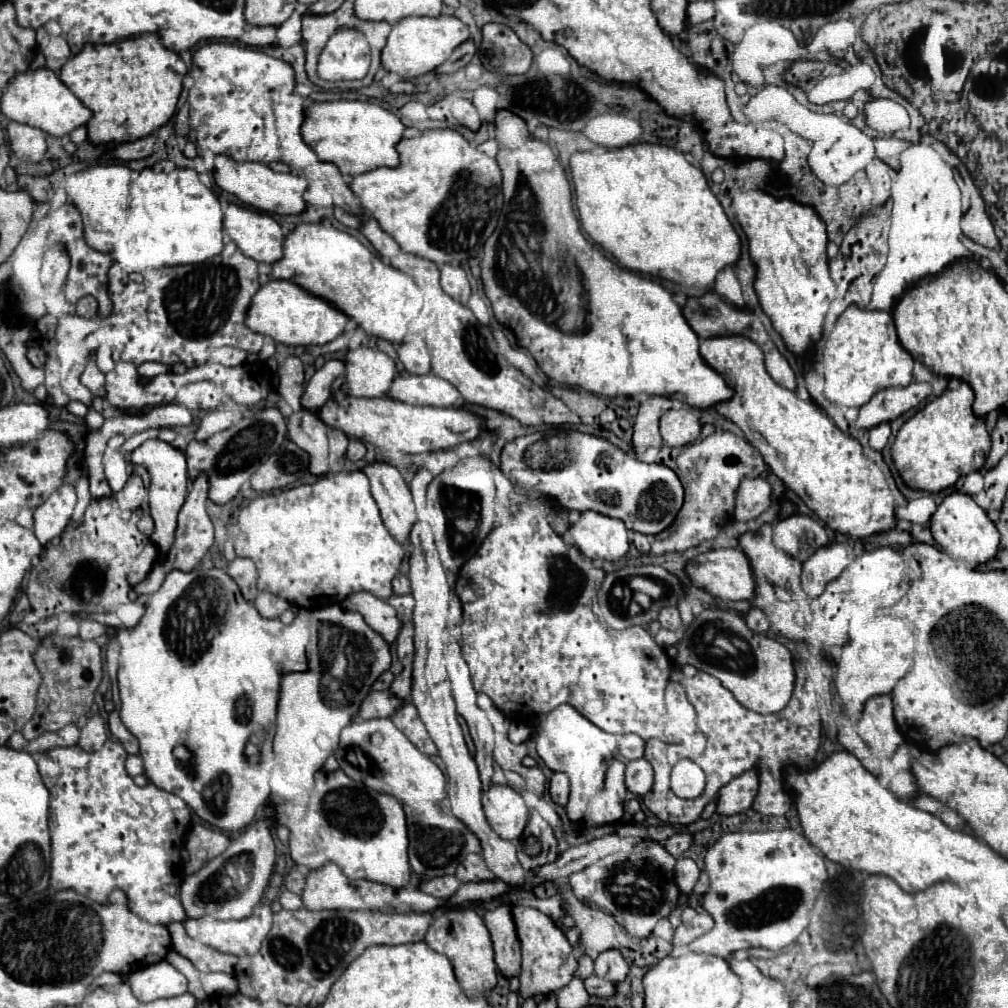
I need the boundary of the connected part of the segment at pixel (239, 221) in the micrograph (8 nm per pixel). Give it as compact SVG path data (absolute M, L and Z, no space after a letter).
M236 204L226 208L224 230L246 256L264 264L282 258L282 238L289 233L272 214Z

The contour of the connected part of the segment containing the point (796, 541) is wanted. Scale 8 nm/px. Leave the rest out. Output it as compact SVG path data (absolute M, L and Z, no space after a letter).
M792 514L774 524L774 544L802 562L828 542L826 528L812 516Z

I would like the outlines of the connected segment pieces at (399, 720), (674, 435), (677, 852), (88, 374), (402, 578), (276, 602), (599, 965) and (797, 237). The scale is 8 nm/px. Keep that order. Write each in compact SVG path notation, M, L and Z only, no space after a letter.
M404 702L402 706L398 706L398 710L392 714L392 722L408 736L408 740L420 748L424 754L432 756L432 754L438 754L426 726L422 724L422 720L418 718L418 712L416 708L410 704L410 702Z
M690 406L672 408L660 418L660 434L668 446L686 446L700 436L702 424L694 416Z
M674 834L674 836L670 836L668 840L666 840L666 850L674 856L674 858L680 858L686 850L688 850L688 846L692 844L692 836L690 834Z
M94 352L88 358L88 364L81 374L81 383L94 394L94 396L106 396L106 388L104 388L104 374L98 370L96 360L94 360Z
M398 574L398 578L394 578L392 582L392 590L394 594L410 594L410 580L406 574Z
M258 592L254 606L258 608L258 612L264 618L278 618L286 608L290 608L290 602L286 602L284 598L278 598L270 592Z
M604 950L594 960L594 966L596 966L596 974L610 982L626 980L630 970L630 964L622 958L622 954L618 954L618 950Z
M740 190L734 194L732 208L736 210L736 218L742 224L748 236L748 250L750 260L756 268L754 288L760 298L762 310L770 316L776 332L782 336L788 350L794 354L808 354L812 352L814 342L822 336L822 324L830 302L834 300L834 284L830 282L830 268L828 268L828 236L826 224L810 206L802 206L792 198L776 198L762 190Z

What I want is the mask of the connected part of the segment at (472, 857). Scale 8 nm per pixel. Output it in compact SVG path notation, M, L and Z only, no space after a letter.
M468 854L464 858L464 862L458 866L456 878L460 882L484 882L484 880L492 880L494 874L488 870L488 866L480 854Z

